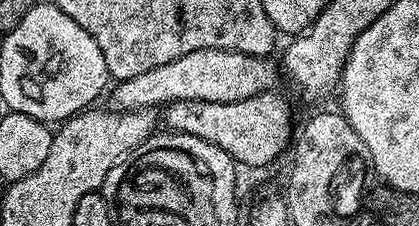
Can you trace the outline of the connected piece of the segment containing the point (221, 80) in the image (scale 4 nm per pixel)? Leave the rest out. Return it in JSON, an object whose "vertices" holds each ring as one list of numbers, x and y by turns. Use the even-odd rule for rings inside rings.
{"vertices":[[208,47,184,54,135,78,117,81,111,89,113,104,121,111,158,108,174,101,238,102,271,91,280,79,279,65,271,57,246,55,225,48]]}

